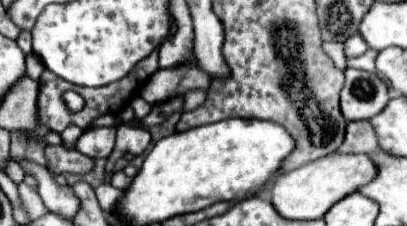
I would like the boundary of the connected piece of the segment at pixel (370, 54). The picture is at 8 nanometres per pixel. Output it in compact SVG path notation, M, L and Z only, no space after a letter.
M368 49L364 55L360 57L354 57L354 59L348 59L348 67L354 67L354 69L364 69L364 71L374 71L374 59L376 59L376 51L374 49Z

